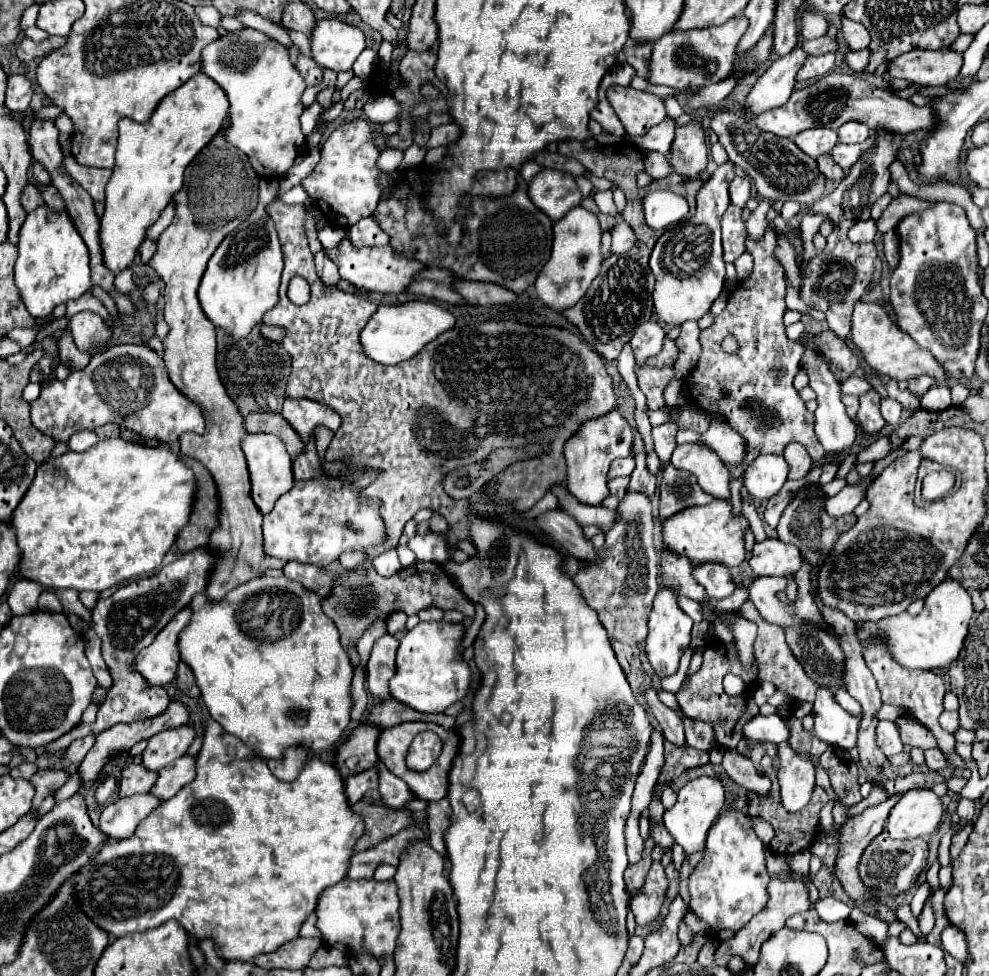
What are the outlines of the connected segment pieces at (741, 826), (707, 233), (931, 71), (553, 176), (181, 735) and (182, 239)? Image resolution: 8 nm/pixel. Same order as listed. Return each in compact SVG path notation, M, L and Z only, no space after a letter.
M728 810L724 812L706 838L706 854L690 876L690 910L712 926L712 932L730 928L738 932L756 916L768 900L766 886L770 876L766 872L766 850L752 828L748 814Z
M730 162L718 166L718 170L704 182L702 190L698 192L696 212L686 224L692 230L666 232L658 238L652 250L650 268L656 278L654 310L658 314L658 320L664 324L680 326L686 320L700 320L724 288L726 272L720 244L720 218L730 206L728 186L734 176L734 166Z
M912 50L888 62L888 76L914 86L946 86L958 76L962 54L944 50Z
M542 170L532 178L528 194L552 222L560 220L570 208L582 202L582 194L576 186L574 176L562 170Z
M180 726L172 730L164 730L148 740L146 750L142 752L142 766L146 770L162 770L172 760L186 754L188 746L192 744L196 732L190 726Z
M222 132L206 146L184 172L184 186L174 196L176 216L172 224L160 234L158 250L150 260L150 266L164 280L164 320L168 324L168 336L164 338L164 364L172 384L188 400L202 408L206 418L204 434L182 434L180 452L200 460L212 474L218 488L218 522L210 534L210 550L220 556L206 594L210 600L220 600L232 588L262 576L266 568L282 568L286 560L264 556L262 546L262 514L250 498L250 476L240 442L248 434L244 418L236 410L236 404L228 398L226 388L220 382L216 368L216 328L204 318L198 302L198 286L210 256L220 242L256 208L258 182L256 172L248 158L232 148Z

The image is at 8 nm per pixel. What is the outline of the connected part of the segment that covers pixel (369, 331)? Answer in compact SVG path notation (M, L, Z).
M414 300L402 306L380 306L360 332L360 344L366 358L384 366L396 366L414 358L426 344L436 340L442 332L454 328L456 318L434 302Z

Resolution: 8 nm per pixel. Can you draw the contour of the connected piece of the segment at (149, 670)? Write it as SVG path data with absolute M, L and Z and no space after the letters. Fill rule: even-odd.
M190 608L180 610L180 614L176 614L176 618L172 618L172 622L158 632L154 642L140 650L140 654L134 658L132 670L136 670L148 682L148 686L166 686L174 680L176 666L180 662L176 642L178 634L188 626L190 614Z

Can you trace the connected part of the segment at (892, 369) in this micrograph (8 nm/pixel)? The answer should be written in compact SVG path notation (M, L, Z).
M856 302L854 314L852 314L850 340L860 350L864 362L878 374L884 374L884 376L896 378L896 380L910 380L920 374L932 374L938 382L946 380L944 370L940 370L940 364L936 360L932 360L932 354L928 354L928 350L916 346L916 342L908 334L904 334L898 326L892 326L892 320L888 318L888 314L884 314L880 304Z

